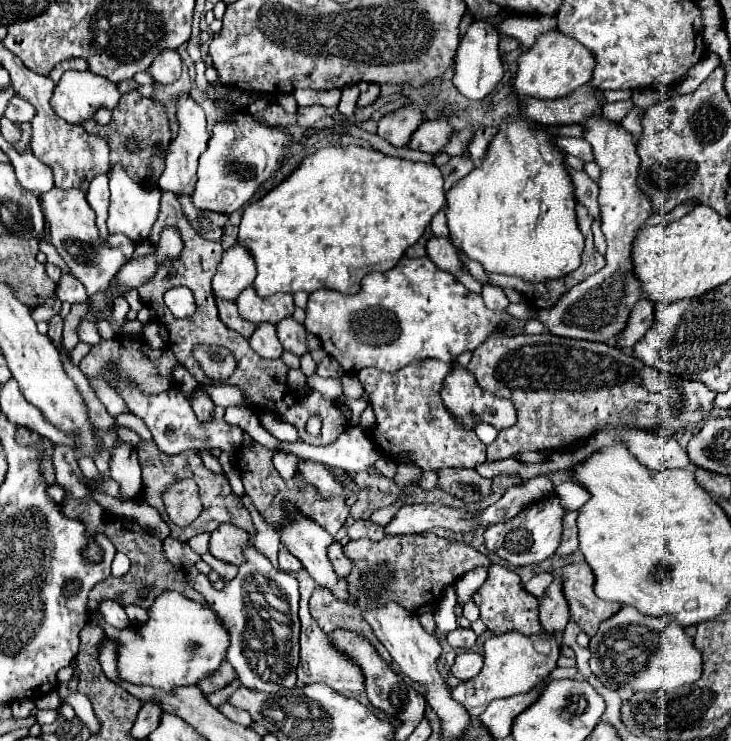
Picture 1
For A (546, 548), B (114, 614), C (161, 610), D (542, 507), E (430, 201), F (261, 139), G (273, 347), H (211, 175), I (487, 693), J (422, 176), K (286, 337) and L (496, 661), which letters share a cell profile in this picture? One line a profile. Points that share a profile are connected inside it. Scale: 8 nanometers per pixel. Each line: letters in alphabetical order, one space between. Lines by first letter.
A D
B
C
E J
F H
G
I L
K

